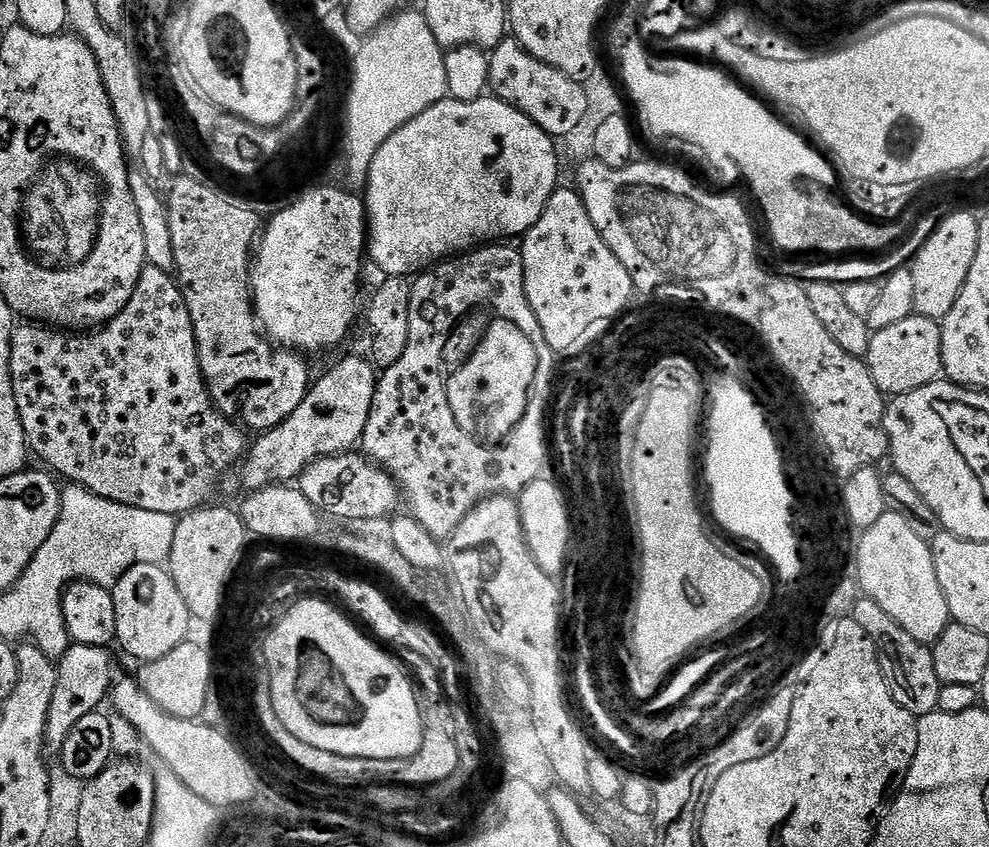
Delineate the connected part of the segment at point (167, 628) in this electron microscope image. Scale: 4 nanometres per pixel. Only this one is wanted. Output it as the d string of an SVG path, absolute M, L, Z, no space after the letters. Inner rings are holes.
M135 564L111 589L114 614L118 614L116 640L139 662L166 658L170 650L189 639L188 627L194 617L186 606L186 598L178 594L178 586L167 567L158 564Z

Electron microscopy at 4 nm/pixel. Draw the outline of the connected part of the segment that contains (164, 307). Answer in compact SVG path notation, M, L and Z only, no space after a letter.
M145 263L142 274L138 278L138 286L134 286L134 294L130 302L114 319L91 334L69 334L64 330L53 330L51 327L37 326L32 322L24 322L21 325L21 328L20 325L13 327L11 336L11 380L14 386L15 405L18 406L19 418L31 453L46 462L45 465L59 477L64 476L71 483L81 484L107 500L150 510L154 514L170 514L179 518L185 512L193 512L195 508L205 507L211 501L208 499L211 498L216 483L232 467L233 471L243 461L250 447L249 437L244 437L245 429L237 421L222 415L216 409L216 403L212 401L212 395L204 384L194 322L190 318L186 298L173 273L158 270L158 266Z

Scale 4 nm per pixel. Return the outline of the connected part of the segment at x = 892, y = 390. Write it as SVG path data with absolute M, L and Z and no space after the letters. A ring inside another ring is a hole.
M913 314L895 326L886 326L886 330L873 332L866 363L878 390L888 398L933 384L941 379L944 371L940 324Z

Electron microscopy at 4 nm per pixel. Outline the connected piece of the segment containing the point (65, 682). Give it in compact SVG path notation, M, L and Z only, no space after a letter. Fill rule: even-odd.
M69 643L62 662L57 663L56 666L54 702L48 711L49 726L44 734L44 743L49 749L59 750L78 720L86 717L89 710L99 709L101 707L99 704L109 699L112 685L118 676L116 664L112 661L110 653L108 648ZM68 696L72 696L73 702L80 708L68 708Z

